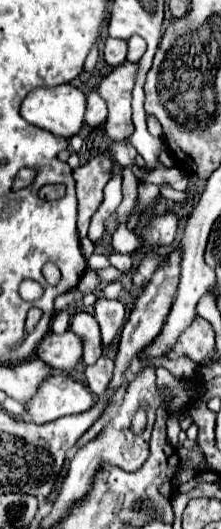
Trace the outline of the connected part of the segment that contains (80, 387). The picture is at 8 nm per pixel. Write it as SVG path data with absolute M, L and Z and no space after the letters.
M51 375L39 385L33 399L25 403L27 417L41 425L65 415L87 411L95 403L91 391L71 375Z

